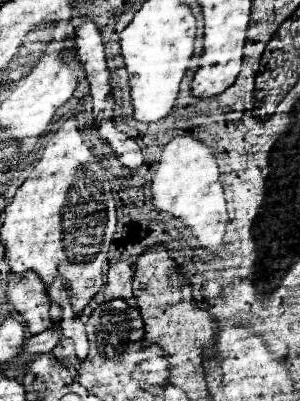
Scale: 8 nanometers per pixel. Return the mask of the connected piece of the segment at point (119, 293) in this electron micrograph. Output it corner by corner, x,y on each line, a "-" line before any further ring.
117,261
111,265
107,273
107,285
103,289
105,301
111,299
125,299
129,305
133,303
133,293
131,293
131,281
133,281
133,267
129,261

